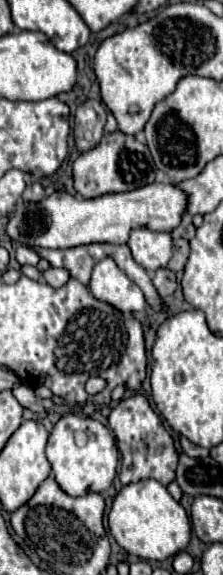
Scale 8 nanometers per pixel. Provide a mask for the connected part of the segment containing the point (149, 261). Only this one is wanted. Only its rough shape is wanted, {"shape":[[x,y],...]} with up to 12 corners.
{"shape":[[144,227],[130,233],[134,261],[146,271],[166,267],[170,233]]}

